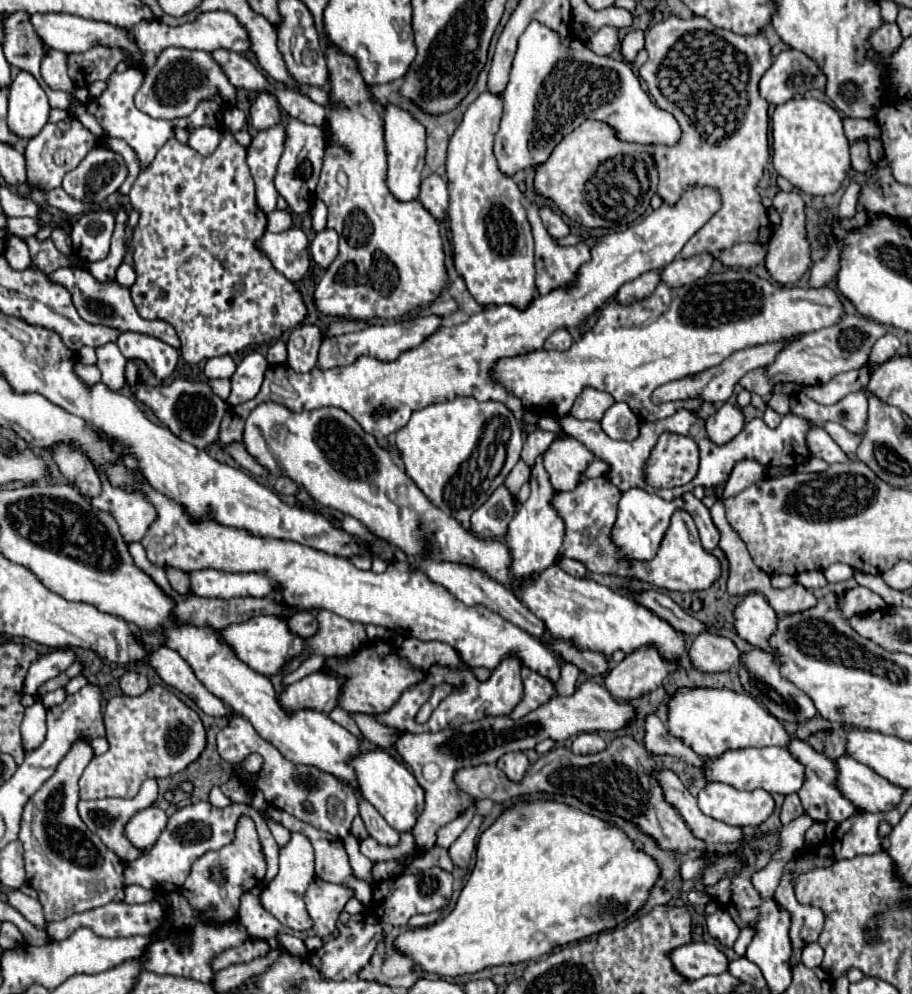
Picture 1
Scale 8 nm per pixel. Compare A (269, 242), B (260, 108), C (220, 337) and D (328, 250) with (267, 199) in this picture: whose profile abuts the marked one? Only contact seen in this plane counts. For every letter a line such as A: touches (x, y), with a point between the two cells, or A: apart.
A: apart
B: touches (270, 127)
C: touches (253, 183)
D: apart

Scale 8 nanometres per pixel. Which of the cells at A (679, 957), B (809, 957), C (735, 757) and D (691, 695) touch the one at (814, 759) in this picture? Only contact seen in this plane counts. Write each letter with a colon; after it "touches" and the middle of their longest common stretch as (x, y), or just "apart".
A: apart
B: apart
C: touches (801, 765)
D: touches (789, 740)

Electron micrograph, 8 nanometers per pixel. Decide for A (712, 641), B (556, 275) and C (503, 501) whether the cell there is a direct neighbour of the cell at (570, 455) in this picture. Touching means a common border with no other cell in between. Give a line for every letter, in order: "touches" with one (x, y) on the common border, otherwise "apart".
A: apart
B: apart
C: apart

